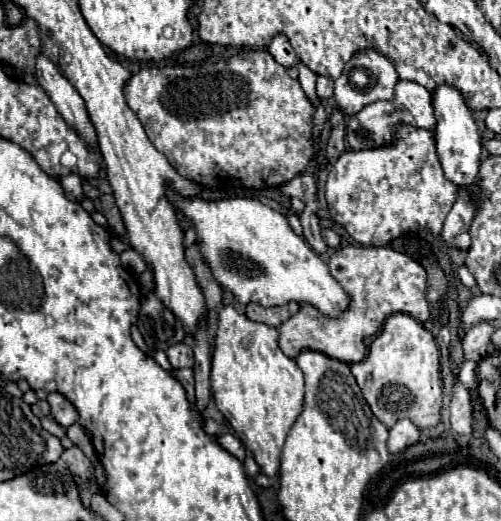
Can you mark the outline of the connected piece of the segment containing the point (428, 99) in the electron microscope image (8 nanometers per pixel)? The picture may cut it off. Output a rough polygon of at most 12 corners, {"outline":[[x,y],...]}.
{"outline":[[398,81],[394,99],[348,119],[352,149],[394,141],[398,123],[432,129],[432,93]]}

